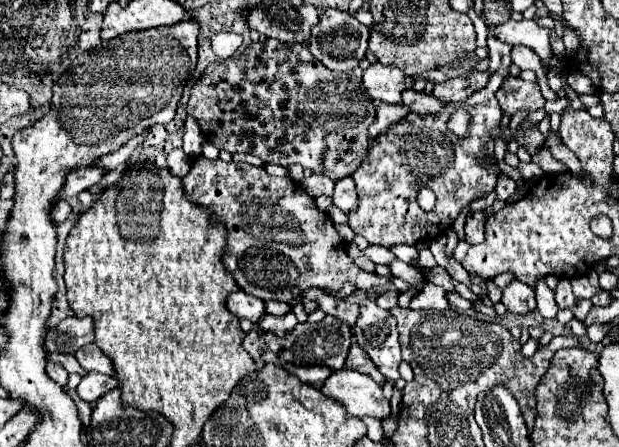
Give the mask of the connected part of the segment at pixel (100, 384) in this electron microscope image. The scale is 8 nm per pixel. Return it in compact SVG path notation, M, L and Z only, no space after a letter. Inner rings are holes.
M87 373L81 379L81 383L77 387L77 393L81 395L81 399L95 403L101 395L109 393L113 387L119 387L119 381L115 377L101 375L101 373Z

